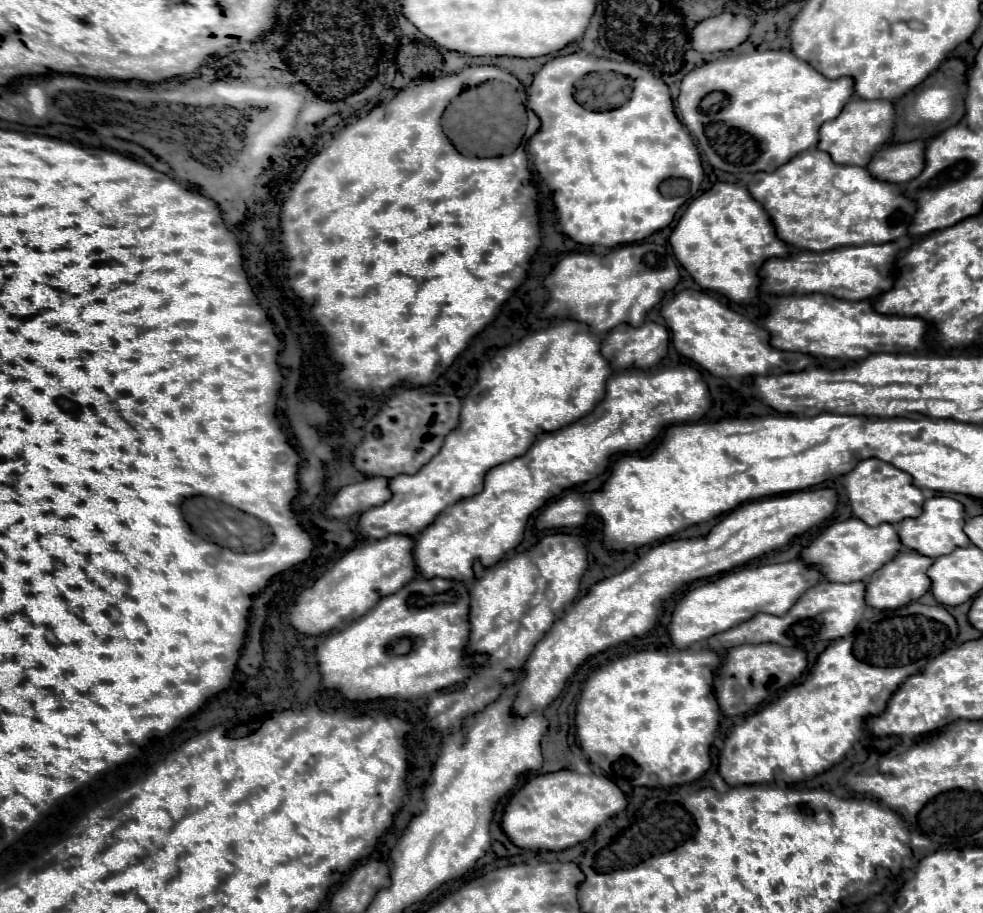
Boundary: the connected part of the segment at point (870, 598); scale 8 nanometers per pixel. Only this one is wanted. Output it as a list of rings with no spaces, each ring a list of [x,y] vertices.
[[[912,550],[900,552],[892,562],[886,562],[876,574],[872,574],[864,584],[866,584],[866,604],[878,610],[894,610],[900,606],[906,606],[908,602],[918,600],[922,594],[930,590],[930,578],[926,576],[926,570],[930,568],[932,558],[920,556]]]

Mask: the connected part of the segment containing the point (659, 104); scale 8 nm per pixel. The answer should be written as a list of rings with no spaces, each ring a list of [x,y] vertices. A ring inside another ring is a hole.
[[[568,54],[546,62],[536,74],[528,88],[528,108],[540,118],[540,130],[528,140],[526,146],[530,160],[534,162],[538,174],[552,192],[552,202],[556,206],[556,218],[566,236],[584,246],[606,246],[614,248],[620,244],[632,244],[648,238],[650,234],[662,230],[672,222],[678,208],[688,200],[688,196],[664,198],[658,190],[660,182],[666,178],[686,178],[692,184],[692,194],[702,182],[702,162],[700,154],[688,134],[688,130],[678,122],[672,106],[668,86],[650,74],[650,70],[632,64],[616,64],[616,72],[634,78],[632,98],[618,110],[608,112],[588,112],[574,98],[574,82],[588,74],[600,72],[602,62],[596,56]]]

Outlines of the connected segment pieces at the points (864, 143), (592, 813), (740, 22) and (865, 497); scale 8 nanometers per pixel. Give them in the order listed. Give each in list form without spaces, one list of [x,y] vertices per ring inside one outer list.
[[[852,98],[838,118],[828,120],[820,126],[820,142],[818,148],[828,152],[836,164],[850,166],[866,166],[872,154],[888,140],[890,130],[894,126],[894,108],[888,100],[862,100]]]
[[[568,770],[532,774],[532,778],[526,778],[524,786],[506,804],[500,826],[518,848],[558,852],[586,842],[600,824],[604,824],[610,816],[622,812],[624,808],[624,794],[614,782],[604,776],[582,776]]]
[[[720,14],[694,26],[690,46],[702,54],[732,50],[748,38],[750,26],[752,22],[742,14]]]
[[[876,458],[862,460],[852,472],[848,472],[844,476],[844,488],[848,492],[852,516],[860,518],[868,526],[878,526],[884,522],[896,524],[904,518],[918,518],[922,514],[922,490],[912,486],[912,478],[906,472]]]

